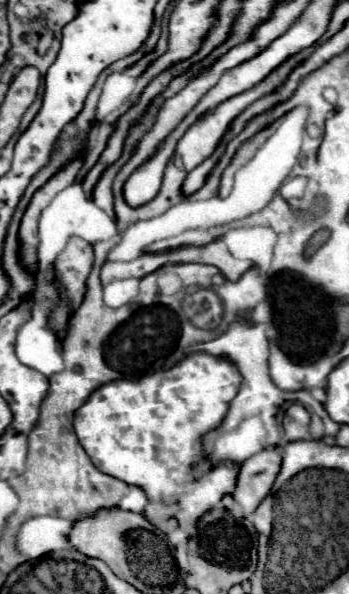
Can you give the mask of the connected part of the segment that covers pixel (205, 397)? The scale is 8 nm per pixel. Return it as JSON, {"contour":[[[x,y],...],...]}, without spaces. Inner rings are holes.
{"contour":[[[189,354],[171,370],[161,370],[149,374],[137,382],[113,380],[99,386],[89,400],[75,412],[75,434],[85,448],[93,464],[127,484],[141,486],[149,496],[149,506],[145,516],[149,520],[161,520],[175,516],[181,524],[189,520],[199,520],[209,508],[213,508],[225,494],[231,494],[237,482],[239,464],[215,464],[207,474],[193,476],[193,468],[205,460],[201,448],[201,434],[217,428],[227,414],[229,402],[235,398],[241,384],[241,374],[237,368],[223,358],[209,354]]]}

